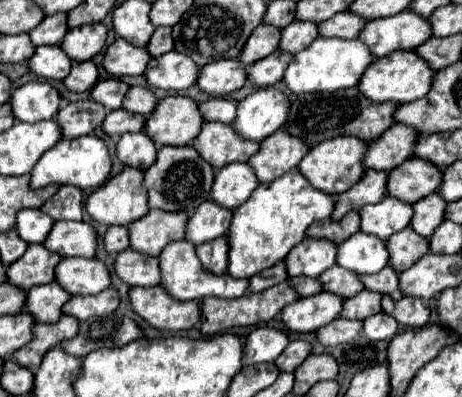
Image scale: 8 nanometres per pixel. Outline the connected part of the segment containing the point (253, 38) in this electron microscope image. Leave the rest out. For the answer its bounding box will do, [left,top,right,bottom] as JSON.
[239,24,279,66]

